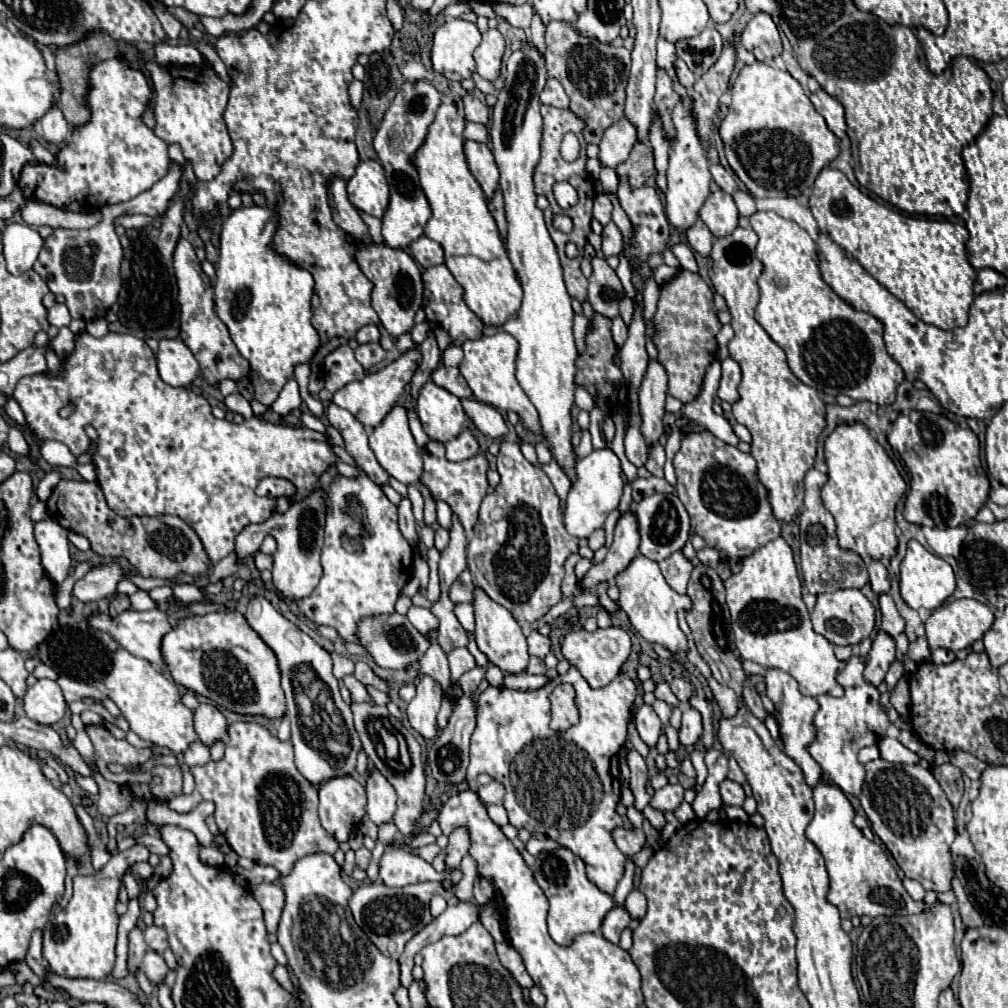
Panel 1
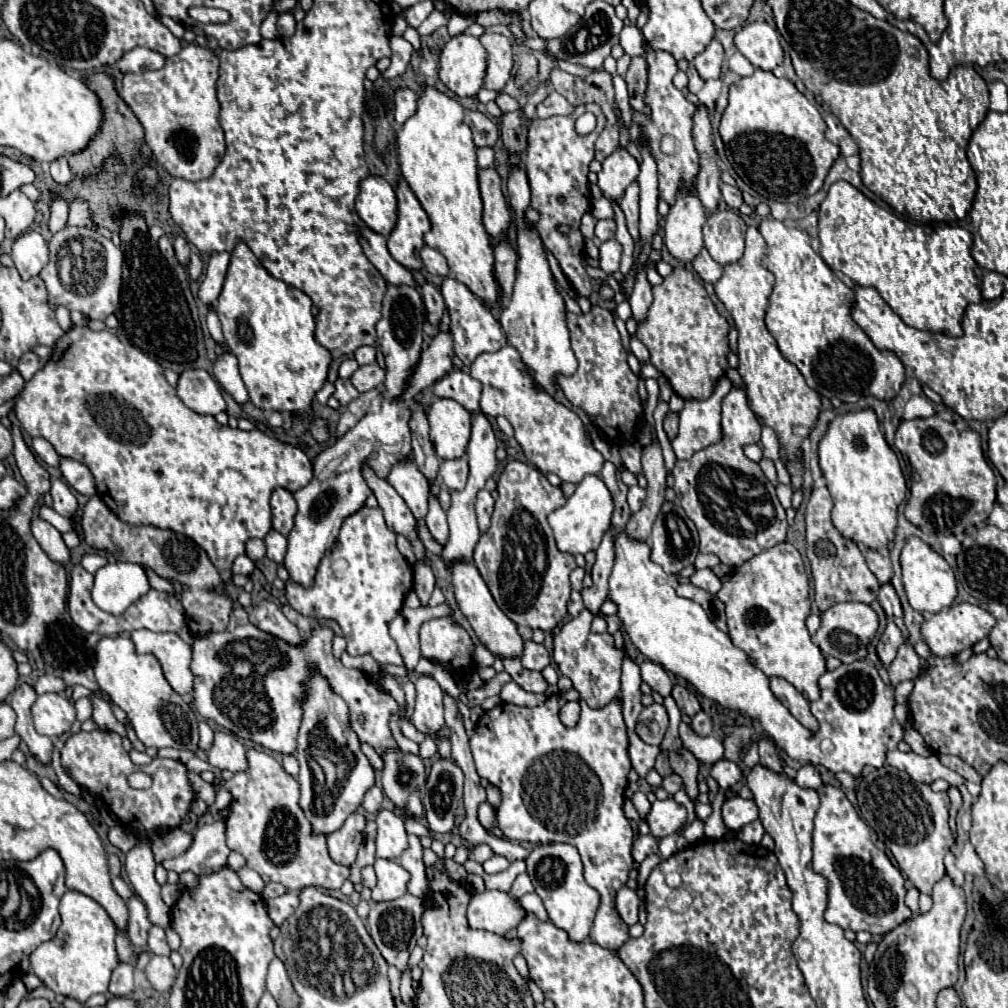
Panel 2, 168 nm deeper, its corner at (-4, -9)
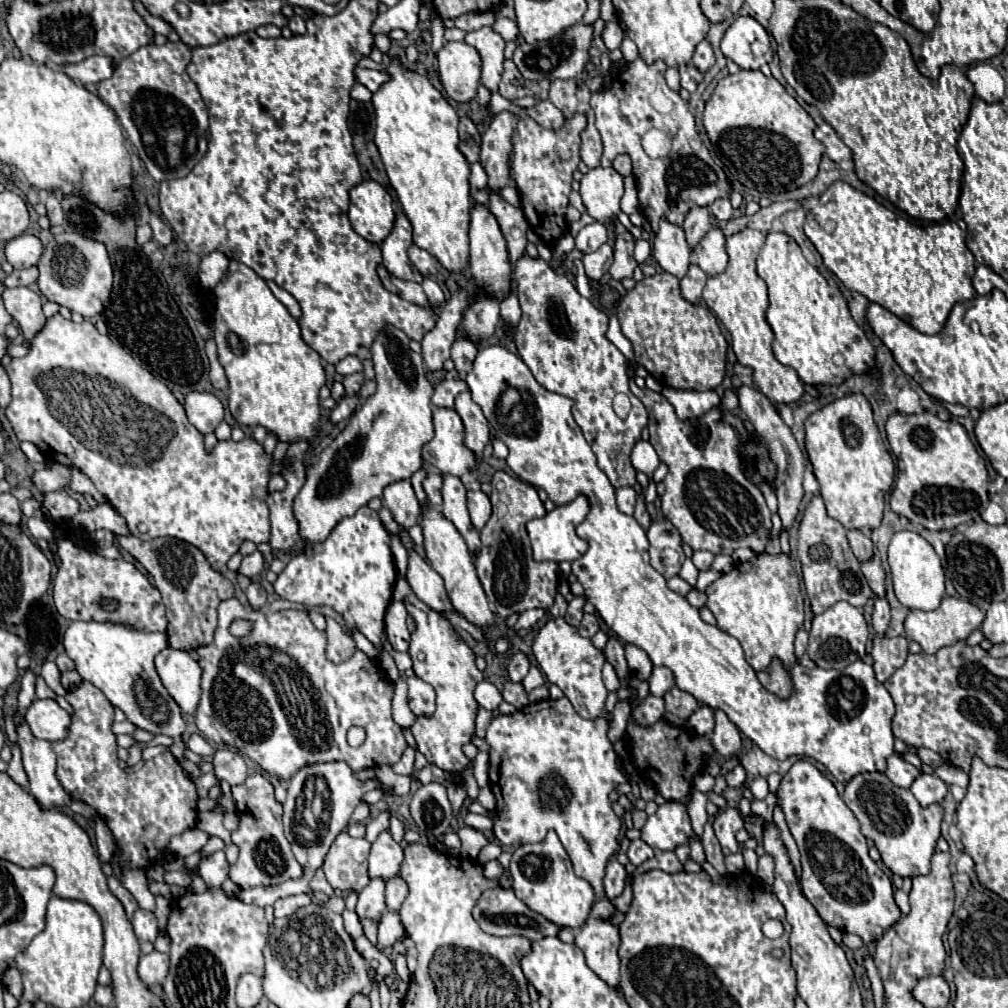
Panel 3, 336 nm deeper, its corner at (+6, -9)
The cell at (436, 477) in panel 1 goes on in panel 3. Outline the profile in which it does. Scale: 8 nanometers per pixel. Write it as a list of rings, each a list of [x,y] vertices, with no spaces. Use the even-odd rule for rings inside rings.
[[[467,491],[467,507],[475,529],[479,531],[491,517],[491,503],[483,491]]]

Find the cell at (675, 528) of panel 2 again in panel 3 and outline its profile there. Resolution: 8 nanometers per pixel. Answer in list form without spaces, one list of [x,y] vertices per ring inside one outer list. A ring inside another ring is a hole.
[[[653,519],[651,521],[651,527],[647,531],[647,537],[649,537],[649,555],[651,555],[651,565],[665,577],[665,579],[671,579],[675,577],[679,571],[681,571],[681,565],[685,561],[685,553],[681,549],[681,535],[677,533],[677,529],[673,527],[673,523],[669,521],[663,521],[663,519]],[[667,549],[673,549],[675,553],[679,553],[679,559],[677,563],[669,565],[663,561],[663,551]]]

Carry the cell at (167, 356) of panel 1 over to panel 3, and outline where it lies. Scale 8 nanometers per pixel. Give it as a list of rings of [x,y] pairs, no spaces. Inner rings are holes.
[[[189,393],[185,397],[185,411],[189,421],[203,435],[213,433],[217,425],[223,421],[223,405],[211,393]]]

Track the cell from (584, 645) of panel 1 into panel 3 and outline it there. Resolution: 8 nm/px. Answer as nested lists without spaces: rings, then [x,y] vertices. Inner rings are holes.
[[[561,617],[549,619],[533,643],[533,653],[537,657],[541,671],[549,679],[549,683],[555,683],[565,693],[565,697],[571,701],[573,709],[581,717],[597,719],[599,715],[603,715],[607,689],[605,689],[603,679],[601,679],[601,669],[603,669],[605,657],[591,643],[591,639],[581,637],[579,631],[571,625],[567,625]]]

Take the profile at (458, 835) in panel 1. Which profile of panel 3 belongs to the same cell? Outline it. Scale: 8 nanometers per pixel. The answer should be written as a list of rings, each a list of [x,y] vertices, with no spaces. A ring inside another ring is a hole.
[[[489,842],[485,847],[482,848],[477,860],[481,865],[485,865],[487,861],[497,859],[499,855],[501,855],[501,847],[495,843]]]

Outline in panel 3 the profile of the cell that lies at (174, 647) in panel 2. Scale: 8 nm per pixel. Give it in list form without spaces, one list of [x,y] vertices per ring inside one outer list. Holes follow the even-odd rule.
[[[165,647],[155,657],[155,665],[157,665],[157,673],[165,689],[175,699],[175,703],[181,707],[181,711],[187,715],[195,715],[199,697],[201,697],[199,663],[193,661],[187,651]]]

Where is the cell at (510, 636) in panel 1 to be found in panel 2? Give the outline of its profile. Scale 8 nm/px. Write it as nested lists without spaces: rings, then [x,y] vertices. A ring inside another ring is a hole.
[[[457,561],[451,567],[451,575],[453,575],[453,585],[455,585],[455,597],[457,603],[463,611],[463,615],[467,617],[467,621],[471,623],[475,635],[479,637],[479,641],[495,655],[501,659],[513,659],[513,657],[521,657],[523,655],[523,639],[517,631],[517,625],[497,607],[497,603],[493,601],[485,581],[481,579],[477,567],[473,563],[463,563]]]

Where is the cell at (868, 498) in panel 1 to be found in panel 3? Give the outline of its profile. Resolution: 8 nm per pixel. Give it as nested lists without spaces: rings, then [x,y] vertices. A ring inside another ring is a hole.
[[[847,393],[831,401],[805,421],[805,447],[821,485],[827,513],[847,529],[875,529],[881,523],[885,493],[893,485],[895,465],[879,437],[871,405],[863,393]]]

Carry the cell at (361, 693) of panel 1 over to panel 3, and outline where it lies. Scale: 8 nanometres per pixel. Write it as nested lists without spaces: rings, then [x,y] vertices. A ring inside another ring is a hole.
[[[235,597],[223,601],[219,605],[219,625],[215,629],[213,643],[197,649],[201,655],[199,665],[203,669],[203,693],[195,713],[199,731],[211,743],[235,747],[255,761],[269,777],[277,777],[279,781],[289,781],[301,767],[309,767],[313,763],[345,761],[355,775],[361,769],[373,769],[381,763],[395,765],[407,749],[407,741],[401,727],[391,717],[393,683],[383,673],[381,665],[369,659],[363,651],[355,649],[347,661],[331,663],[325,655],[325,647],[325,631],[315,629],[307,611],[293,609],[263,613],[253,611],[251,607],[245,609]],[[239,617],[247,617],[255,623],[249,637],[233,637],[229,633],[231,621]],[[353,725],[367,731],[365,743],[357,749],[349,747],[345,739],[347,729]]]

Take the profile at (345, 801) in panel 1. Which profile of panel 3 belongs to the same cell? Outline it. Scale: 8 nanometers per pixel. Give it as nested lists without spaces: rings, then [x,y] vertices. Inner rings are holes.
[[[347,831],[339,833],[323,863],[323,873],[333,889],[359,893],[369,883],[369,847],[367,839],[353,839]]]

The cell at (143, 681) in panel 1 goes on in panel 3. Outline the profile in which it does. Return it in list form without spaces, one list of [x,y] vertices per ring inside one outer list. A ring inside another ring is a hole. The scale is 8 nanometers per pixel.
[[[71,621],[63,645],[73,659],[77,673],[99,687],[111,705],[119,707],[131,723],[157,735],[165,733],[169,737],[181,737],[185,731],[181,709],[163,687],[153,663],[155,655],[167,647],[165,633],[149,633],[109,621]]]

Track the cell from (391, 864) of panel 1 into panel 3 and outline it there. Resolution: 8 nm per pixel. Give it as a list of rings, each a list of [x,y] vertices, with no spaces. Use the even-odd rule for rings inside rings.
[[[371,879],[369,885],[361,891],[355,913],[359,919],[371,919],[379,923],[379,917],[385,913],[385,881]]]

